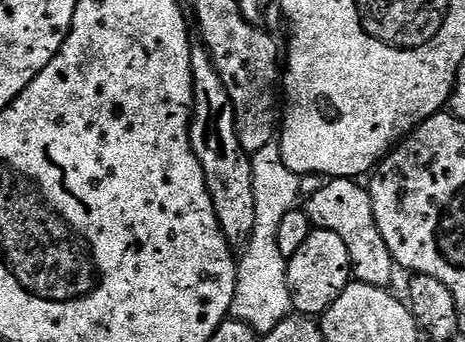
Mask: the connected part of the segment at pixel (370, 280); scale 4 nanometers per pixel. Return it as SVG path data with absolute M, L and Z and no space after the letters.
M331 178L310 199L304 203L304 209L310 218L311 227L328 232L336 232L348 248L350 268L353 277L364 284L383 288L389 287L394 278L396 263L376 228L376 216L372 212L372 200L369 189L361 181L352 178Z

